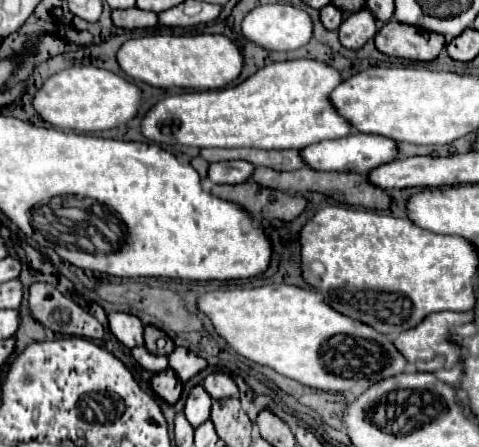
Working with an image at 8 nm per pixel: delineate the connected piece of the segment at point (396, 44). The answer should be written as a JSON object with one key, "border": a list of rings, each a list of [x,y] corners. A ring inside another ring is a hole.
{"border":[[[398,21],[386,23],[376,33],[374,41],[380,53],[410,61],[434,61],[444,47],[442,35],[412,25],[402,25]]]}

